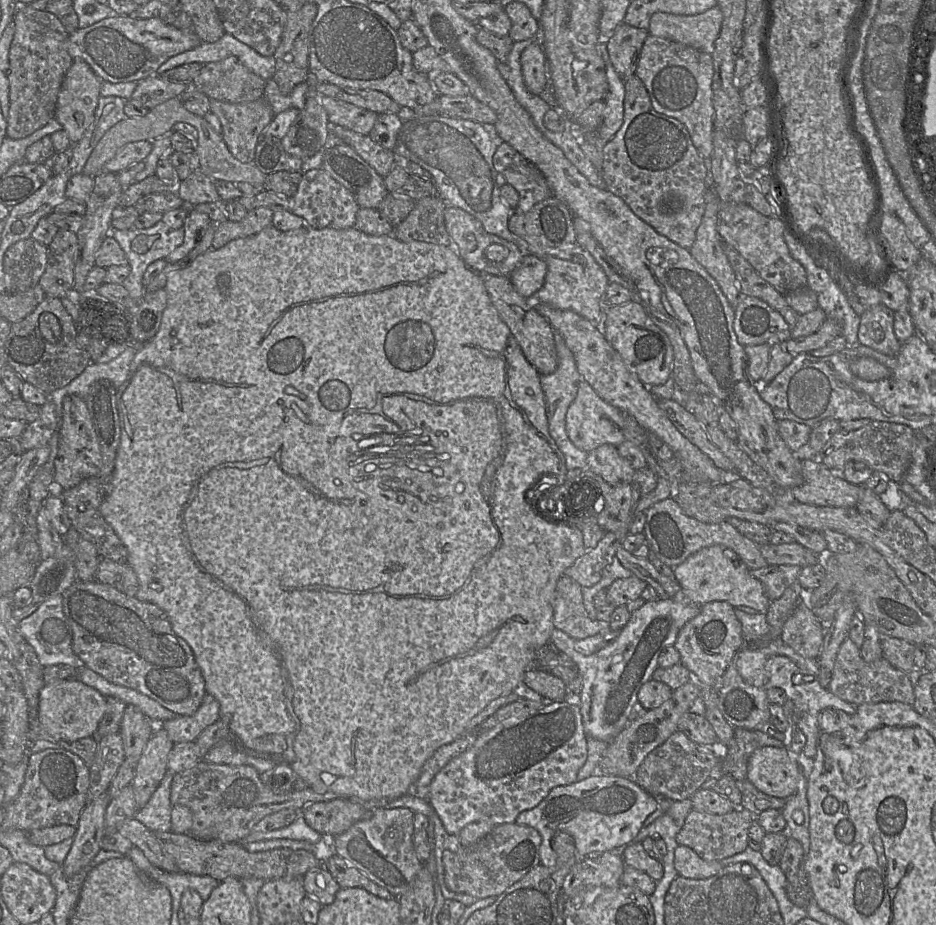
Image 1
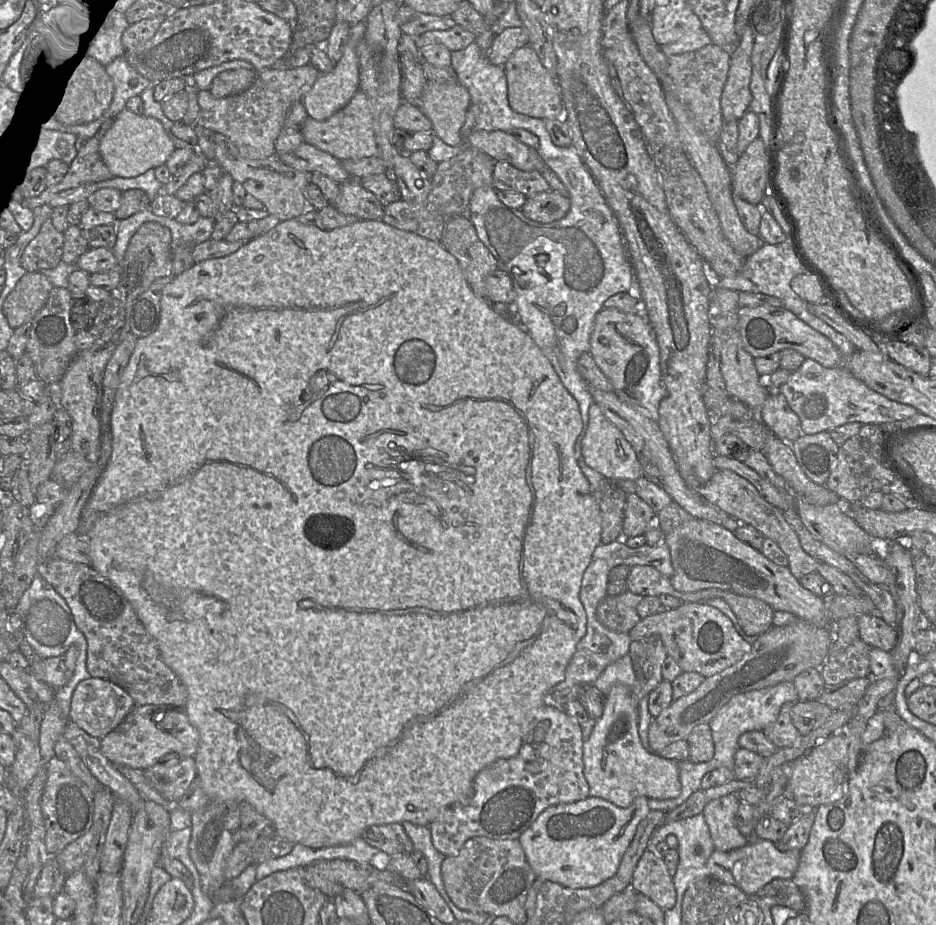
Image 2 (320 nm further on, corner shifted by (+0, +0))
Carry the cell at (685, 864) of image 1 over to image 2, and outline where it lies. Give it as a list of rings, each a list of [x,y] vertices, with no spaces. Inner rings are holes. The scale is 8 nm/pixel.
[[[750,840],[741,848],[723,852],[716,850],[707,860],[709,875],[734,885],[748,895],[753,895],[774,879],[792,879],[797,871],[800,852],[797,850],[779,851],[773,842]]]

